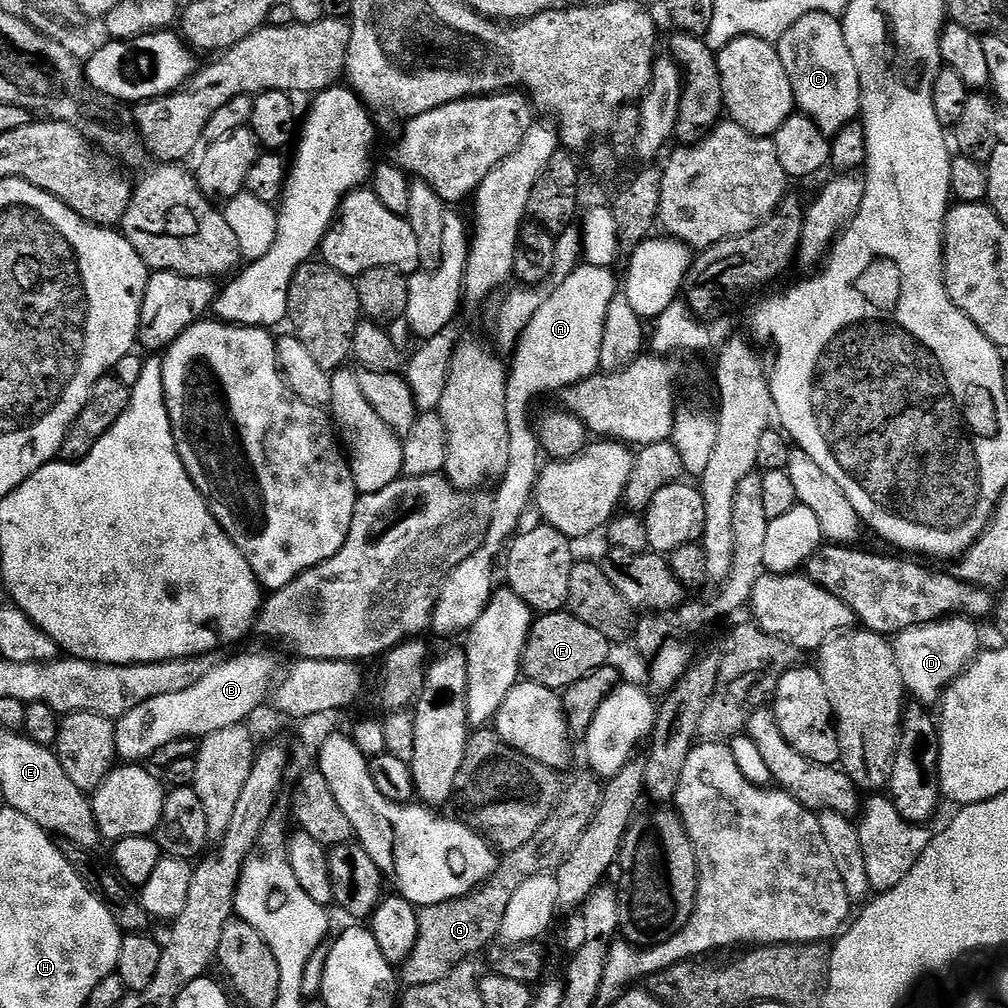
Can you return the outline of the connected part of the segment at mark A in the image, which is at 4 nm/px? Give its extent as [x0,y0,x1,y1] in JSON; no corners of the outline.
[431,262,618,636]

